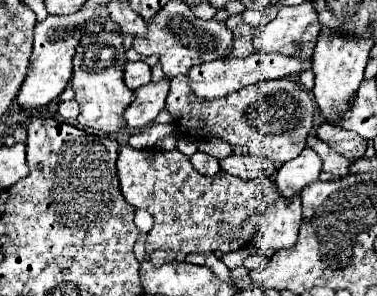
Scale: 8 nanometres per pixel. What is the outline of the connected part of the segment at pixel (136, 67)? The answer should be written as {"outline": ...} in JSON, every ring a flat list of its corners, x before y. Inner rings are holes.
{"outline":[[128,62,124,68,124,82,130,90,150,82,150,66,146,62]]}

